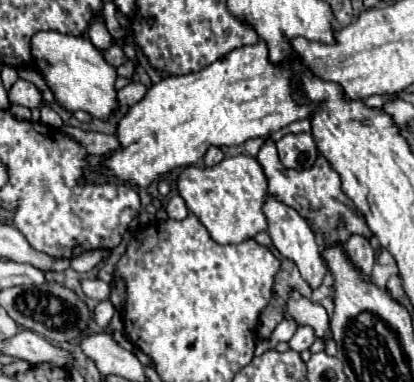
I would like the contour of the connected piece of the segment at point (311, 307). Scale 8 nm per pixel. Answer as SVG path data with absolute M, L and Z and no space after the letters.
M294 290L286 302L286 314L296 320L296 324L306 324L312 326L316 336L325 338L326 353L335 356L338 347L331 336L330 326L328 326L328 314L320 304L312 304L308 298L304 298L298 290Z

